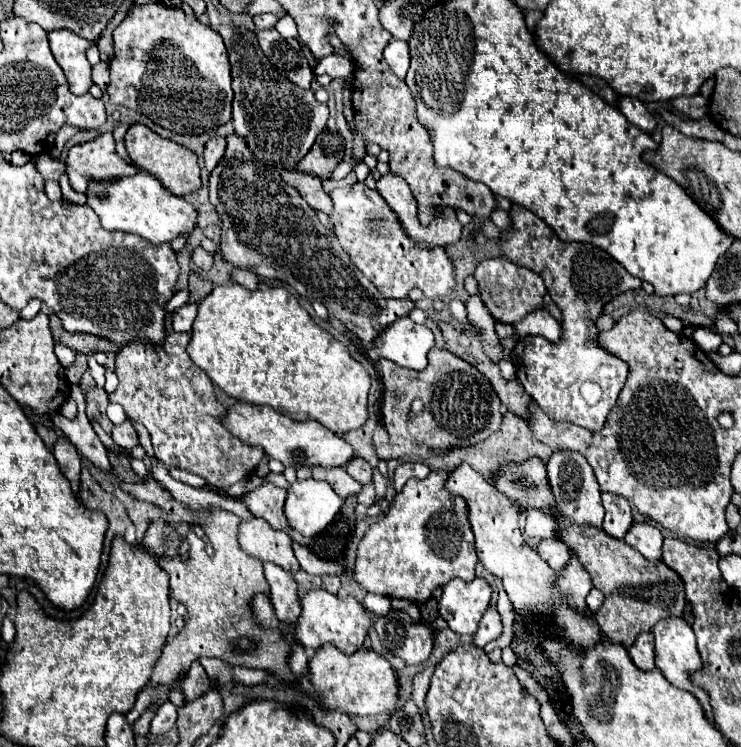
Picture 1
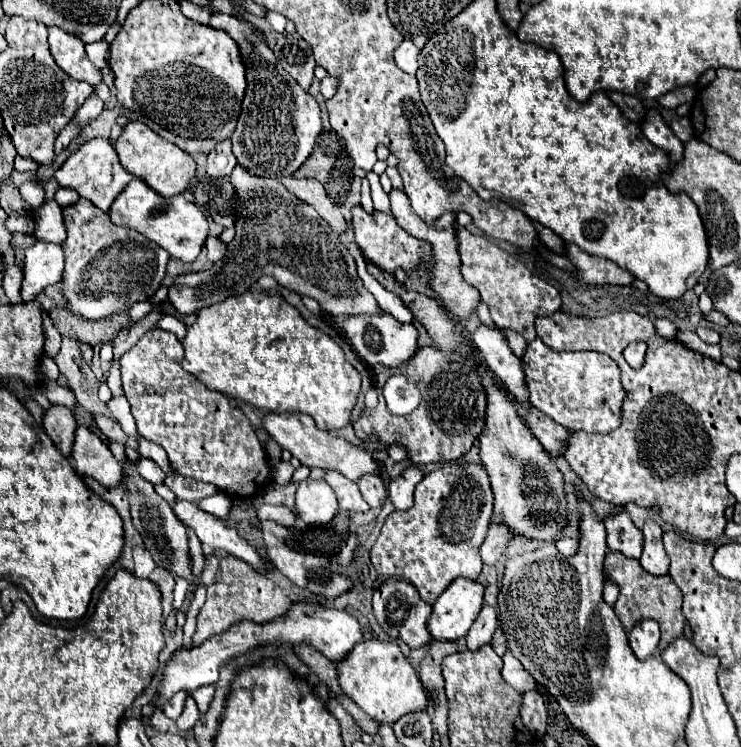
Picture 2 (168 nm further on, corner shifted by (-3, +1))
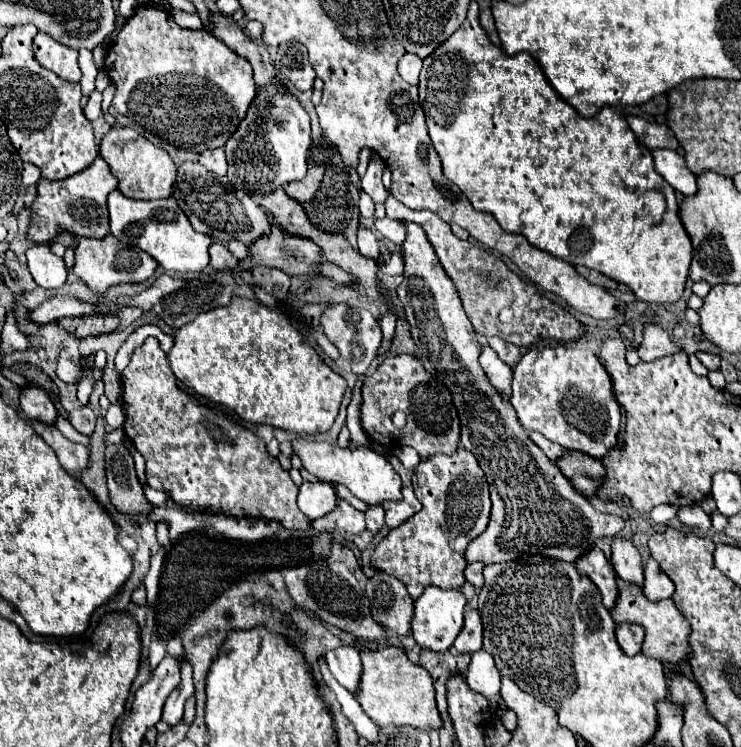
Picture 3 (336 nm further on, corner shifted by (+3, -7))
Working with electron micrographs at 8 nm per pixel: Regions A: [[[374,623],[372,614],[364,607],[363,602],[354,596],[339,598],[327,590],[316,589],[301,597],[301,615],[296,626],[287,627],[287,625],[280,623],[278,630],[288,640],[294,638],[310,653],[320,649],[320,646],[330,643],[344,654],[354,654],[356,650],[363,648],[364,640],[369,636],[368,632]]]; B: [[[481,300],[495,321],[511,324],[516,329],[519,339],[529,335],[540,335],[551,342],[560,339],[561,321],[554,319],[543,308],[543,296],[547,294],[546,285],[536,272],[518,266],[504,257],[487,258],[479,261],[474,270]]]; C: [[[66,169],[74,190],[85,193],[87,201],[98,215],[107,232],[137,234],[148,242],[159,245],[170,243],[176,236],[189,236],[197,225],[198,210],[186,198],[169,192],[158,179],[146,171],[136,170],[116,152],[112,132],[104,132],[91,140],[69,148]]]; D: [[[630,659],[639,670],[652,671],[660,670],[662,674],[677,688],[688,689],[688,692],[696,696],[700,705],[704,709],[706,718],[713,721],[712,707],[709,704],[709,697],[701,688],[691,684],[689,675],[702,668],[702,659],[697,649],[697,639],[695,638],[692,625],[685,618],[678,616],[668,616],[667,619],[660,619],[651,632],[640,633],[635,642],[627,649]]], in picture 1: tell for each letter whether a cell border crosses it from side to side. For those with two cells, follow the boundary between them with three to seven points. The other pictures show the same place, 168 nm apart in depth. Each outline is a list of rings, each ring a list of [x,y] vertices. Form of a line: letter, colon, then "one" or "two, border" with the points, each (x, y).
A: one
B: two, border (542, 308), (533, 309), (516, 323), (512, 324)
C: two, border (137, 172), (113, 179), (90, 178), (86, 182), (85, 193)
D: two, border (651, 631), (654, 639), (654, 664), (656, 668)

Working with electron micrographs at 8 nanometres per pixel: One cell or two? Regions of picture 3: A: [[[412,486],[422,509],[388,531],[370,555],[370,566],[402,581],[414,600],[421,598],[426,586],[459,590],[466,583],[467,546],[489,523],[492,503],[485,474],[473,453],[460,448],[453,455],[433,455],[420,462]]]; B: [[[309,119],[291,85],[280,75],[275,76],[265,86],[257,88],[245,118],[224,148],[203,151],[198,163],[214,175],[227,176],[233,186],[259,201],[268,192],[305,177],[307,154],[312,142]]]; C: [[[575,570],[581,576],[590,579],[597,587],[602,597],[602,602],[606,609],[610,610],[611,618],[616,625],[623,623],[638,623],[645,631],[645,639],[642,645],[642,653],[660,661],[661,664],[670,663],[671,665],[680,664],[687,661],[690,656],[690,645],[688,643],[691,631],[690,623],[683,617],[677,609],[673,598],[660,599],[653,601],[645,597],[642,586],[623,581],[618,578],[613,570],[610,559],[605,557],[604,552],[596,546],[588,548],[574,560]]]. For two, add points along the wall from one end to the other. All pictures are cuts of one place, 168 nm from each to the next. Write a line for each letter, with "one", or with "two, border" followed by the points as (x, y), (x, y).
A: one
B: two, border (224, 148), (223, 151), (227, 163), (226, 175)
C: two, border (617, 577), (615, 579), (617, 596), (612, 607), (609, 609)

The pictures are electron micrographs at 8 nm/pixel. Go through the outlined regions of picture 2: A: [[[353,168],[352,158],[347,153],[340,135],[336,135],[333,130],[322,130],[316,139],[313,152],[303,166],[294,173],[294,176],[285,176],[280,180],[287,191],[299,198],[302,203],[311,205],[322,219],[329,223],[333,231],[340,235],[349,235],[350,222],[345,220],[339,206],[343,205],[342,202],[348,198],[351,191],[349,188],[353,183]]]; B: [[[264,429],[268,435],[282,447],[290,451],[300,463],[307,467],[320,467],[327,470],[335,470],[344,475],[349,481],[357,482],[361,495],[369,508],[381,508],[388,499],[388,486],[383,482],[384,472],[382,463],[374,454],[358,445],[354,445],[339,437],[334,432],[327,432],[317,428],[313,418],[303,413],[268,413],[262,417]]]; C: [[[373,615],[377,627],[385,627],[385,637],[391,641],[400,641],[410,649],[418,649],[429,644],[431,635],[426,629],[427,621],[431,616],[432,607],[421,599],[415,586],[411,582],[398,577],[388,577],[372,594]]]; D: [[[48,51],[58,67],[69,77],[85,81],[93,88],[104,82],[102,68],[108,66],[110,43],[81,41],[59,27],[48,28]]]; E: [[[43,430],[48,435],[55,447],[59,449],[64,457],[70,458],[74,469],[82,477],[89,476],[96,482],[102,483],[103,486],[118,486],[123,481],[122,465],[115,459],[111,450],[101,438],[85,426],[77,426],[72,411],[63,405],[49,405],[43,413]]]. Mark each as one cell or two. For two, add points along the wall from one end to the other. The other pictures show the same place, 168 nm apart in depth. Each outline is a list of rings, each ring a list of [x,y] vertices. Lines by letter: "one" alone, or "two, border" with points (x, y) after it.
A: two, border (293, 176), (314, 178), (338, 206)
B: two, border (381, 476), (368, 473), (363, 474), (355, 481)
C: one
D: two, border (86, 44), (84, 50), (87, 58), (94, 66), (101, 69)
E: two, border (78, 426), (74, 430), (70, 457)

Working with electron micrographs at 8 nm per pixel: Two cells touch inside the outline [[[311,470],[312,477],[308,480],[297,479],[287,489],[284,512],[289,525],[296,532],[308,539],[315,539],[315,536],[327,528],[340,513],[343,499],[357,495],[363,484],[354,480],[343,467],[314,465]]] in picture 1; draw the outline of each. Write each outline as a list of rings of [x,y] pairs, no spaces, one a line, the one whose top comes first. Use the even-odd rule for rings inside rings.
[[[314,465],[311,467],[312,478],[318,481],[326,481],[334,492],[345,499],[357,495],[363,484],[354,480],[346,468],[343,467],[321,467]]]
[[[315,478],[308,480],[296,480],[287,489],[284,512],[289,525],[302,536],[308,539],[315,539],[319,532],[322,532],[330,525],[338,513],[340,513],[343,499],[334,492],[334,489],[326,481],[318,481]]]

